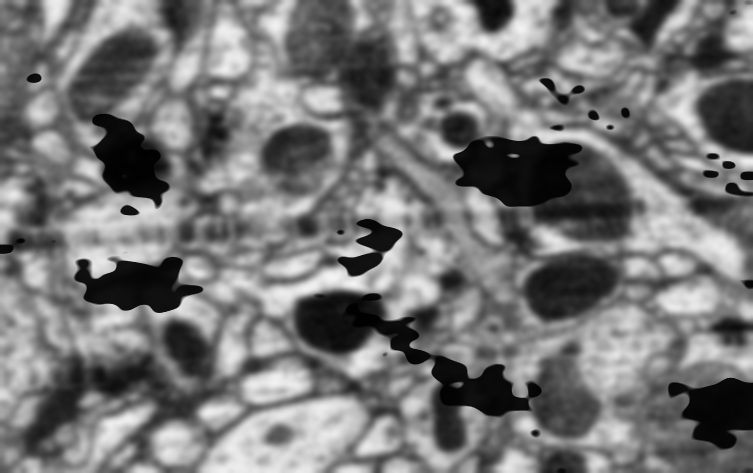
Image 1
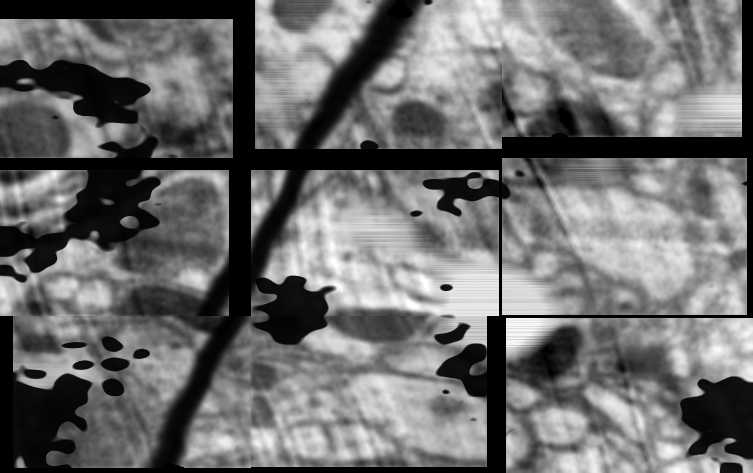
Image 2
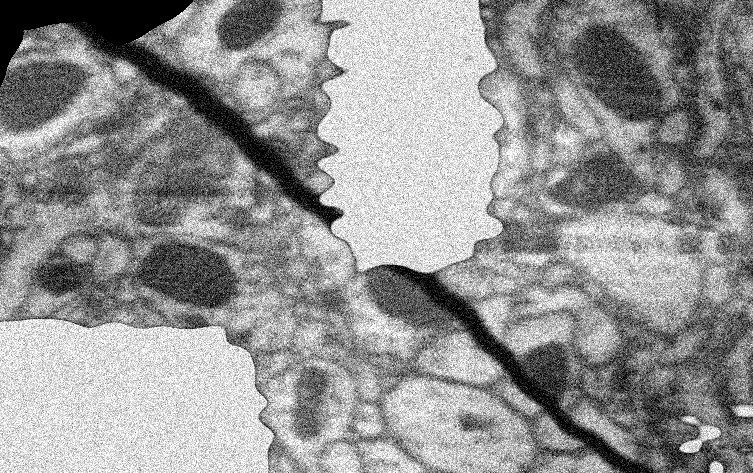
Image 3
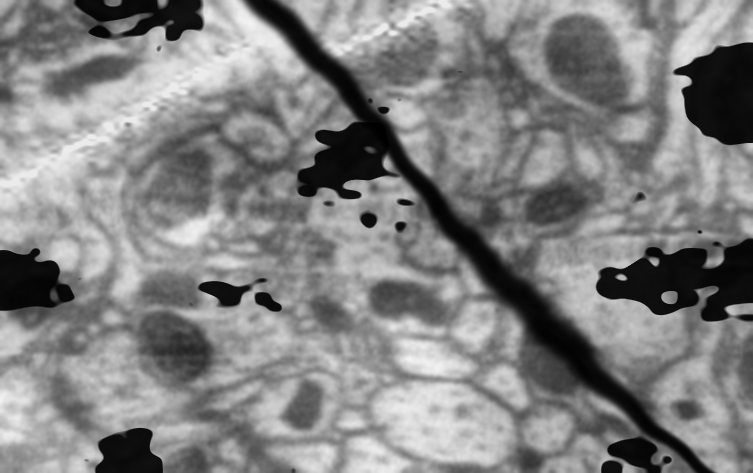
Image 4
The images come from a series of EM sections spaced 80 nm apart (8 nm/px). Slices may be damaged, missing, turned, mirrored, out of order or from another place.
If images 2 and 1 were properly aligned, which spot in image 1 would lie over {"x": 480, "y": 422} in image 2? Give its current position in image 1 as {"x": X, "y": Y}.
{"x": 245, "y": 455}

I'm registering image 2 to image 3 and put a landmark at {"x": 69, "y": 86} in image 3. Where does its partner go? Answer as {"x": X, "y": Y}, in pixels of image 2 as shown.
{"x": 62, "y": 139}

